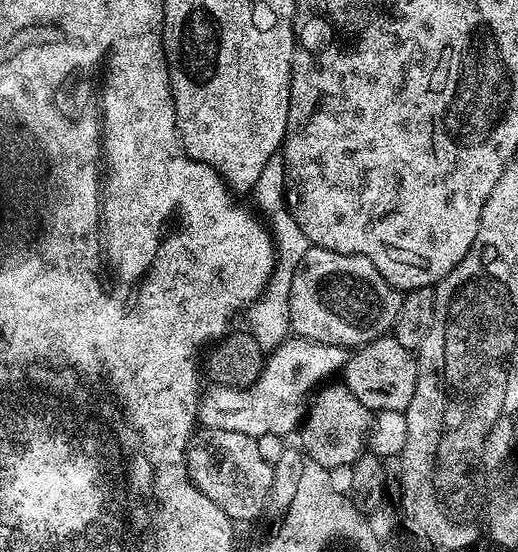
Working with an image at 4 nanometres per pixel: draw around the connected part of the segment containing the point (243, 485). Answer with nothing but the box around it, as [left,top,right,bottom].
[186,428,273,522]

